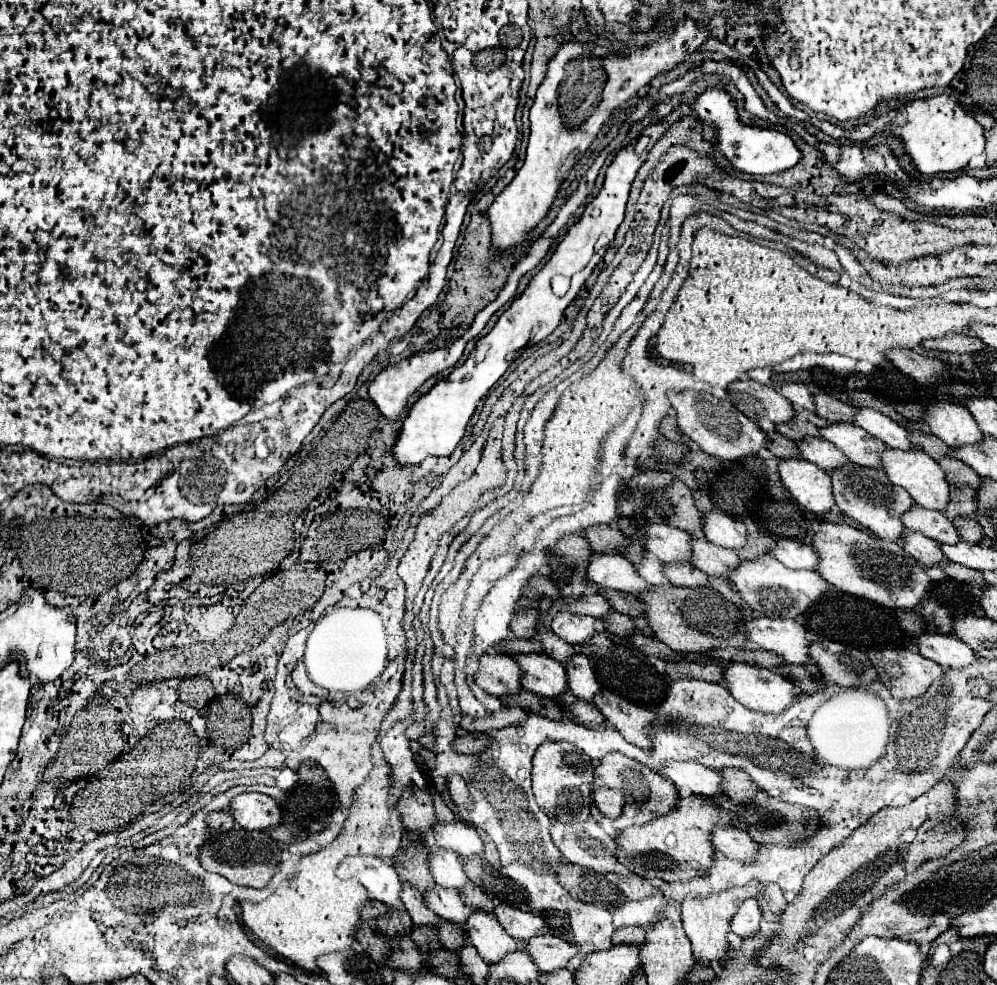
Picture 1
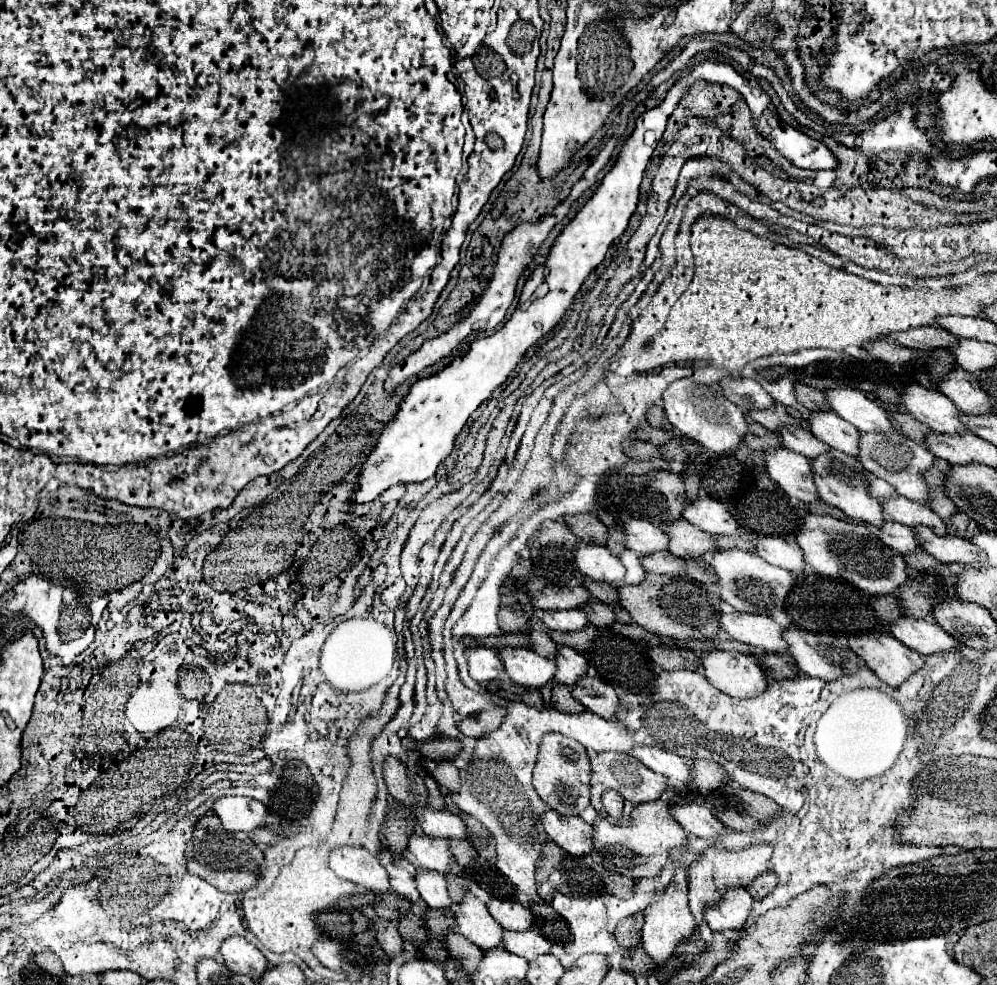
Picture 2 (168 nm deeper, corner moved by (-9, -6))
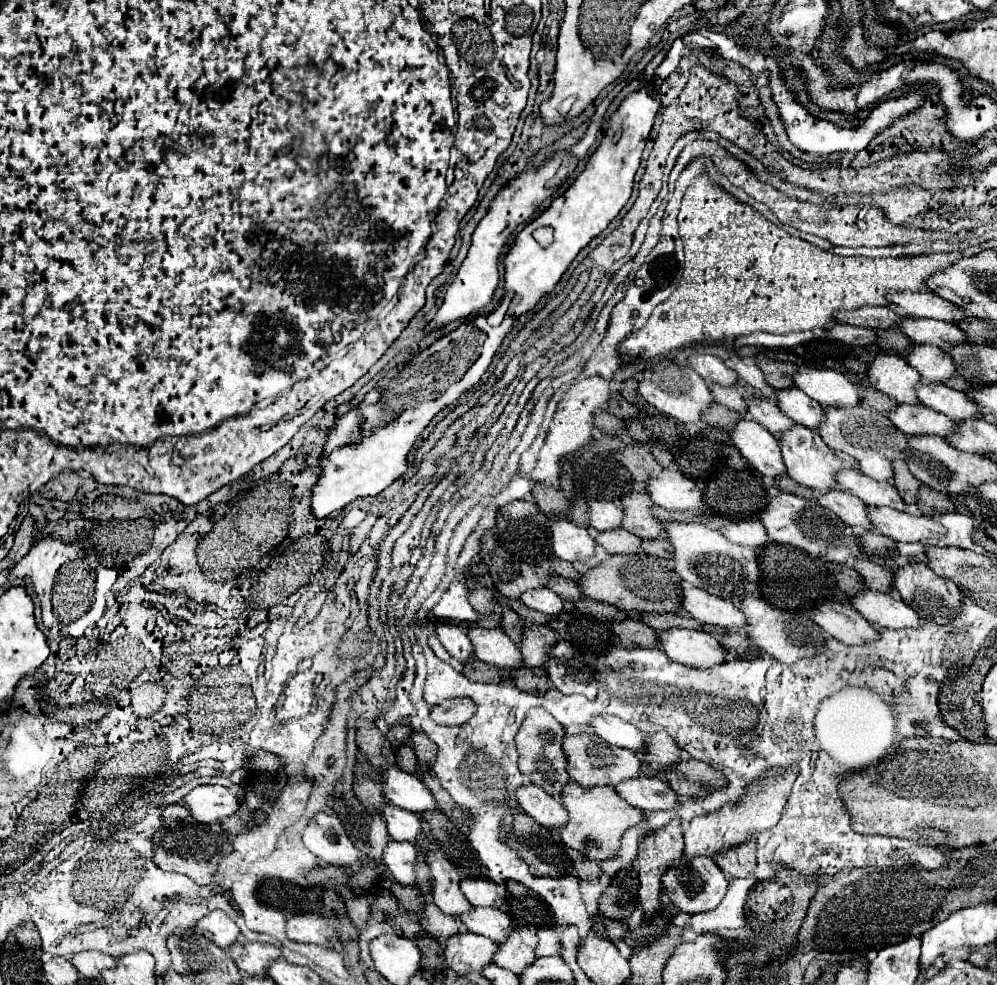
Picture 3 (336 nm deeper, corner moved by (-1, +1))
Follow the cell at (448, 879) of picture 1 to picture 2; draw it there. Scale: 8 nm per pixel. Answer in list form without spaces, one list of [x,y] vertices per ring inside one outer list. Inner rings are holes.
[[[417,833],[417,835],[411,835],[407,851],[413,857],[411,861],[413,861],[415,867],[449,875],[451,865],[453,865],[453,855],[451,855],[451,849],[449,849],[449,841],[431,839],[429,835]]]

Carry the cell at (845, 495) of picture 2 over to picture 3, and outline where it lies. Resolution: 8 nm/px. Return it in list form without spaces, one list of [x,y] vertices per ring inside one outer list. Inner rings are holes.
[[[795,424],[793,428],[781,432],[779,436],[775,436],[777,442],[779,442],[779,450],[781,450],[781,456],[783,456],[783,462],[785,462],[785,468],[787,468],[787,474],[803,484],[803,486],[809,486],[811,490],[817,490],[817,492],[827,492],[831,488],[837,488],[835,486],[835,472],[839,468],[859,468],[855,464],[855,460],[851,460],[851,456],[843,454],[843,452],[835,452],[831,450],[827,444],[823,444],[821,436],[807,428],[807,426],[801,426],[801,424]]]

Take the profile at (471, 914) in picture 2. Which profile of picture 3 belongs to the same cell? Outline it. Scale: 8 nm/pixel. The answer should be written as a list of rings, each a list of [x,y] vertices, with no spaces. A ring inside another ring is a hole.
[[[435,846],[425,850],[423,856],[431,872],[435,904],[449,916],[459,916],[459,912],[467,912],[471,904],[459,888],[459,872],[453,868],[453,864]]]

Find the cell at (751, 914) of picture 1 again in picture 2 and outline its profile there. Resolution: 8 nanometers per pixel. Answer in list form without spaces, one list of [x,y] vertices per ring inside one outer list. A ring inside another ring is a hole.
[[[739,889],[727,891],[727,897],[719,905],[719,909],[707,911],[707,925],[713,931],[727,931],[727,929],[743,929],[753,911],[753,897]]]

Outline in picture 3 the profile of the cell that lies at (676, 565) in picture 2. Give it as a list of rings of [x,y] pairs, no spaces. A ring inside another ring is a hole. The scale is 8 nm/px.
[[[615,528],[607,532],[599,532],[595,536],[595,544],[603,546],[609,554],[635,554],[639,550],[641,538],[637,538],[635,534],[623,528]]]

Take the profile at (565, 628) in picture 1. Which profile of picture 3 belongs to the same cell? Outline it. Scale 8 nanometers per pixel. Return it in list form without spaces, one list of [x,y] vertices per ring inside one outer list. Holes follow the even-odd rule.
[[[537,588],[537,590],[527,590],[521,594],[521,602],[537,612],[549,614],[549,616],[557,616],[563,610],[563,602],[561,598],[551,592],[549,588]]]

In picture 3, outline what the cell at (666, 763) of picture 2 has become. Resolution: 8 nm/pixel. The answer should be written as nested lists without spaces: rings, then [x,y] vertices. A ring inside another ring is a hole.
[[[607,714],[593,716],[591,718],[591,728],[599,738],[603,738],[609,744],[629,748],[637,754],[641,754],[643,748],[645,748],[645,734],[639,732],[633,724],[623,722],[617,716],[607,716]]]

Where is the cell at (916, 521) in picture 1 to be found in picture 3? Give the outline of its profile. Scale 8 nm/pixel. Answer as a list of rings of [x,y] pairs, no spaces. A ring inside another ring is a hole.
[[[839,470],[835,474],[835,480],[841,490],[861,498],[869,506],[889,506],[895,510],[905,510],[897,488],[889,482],[877,482],[857,470]]]

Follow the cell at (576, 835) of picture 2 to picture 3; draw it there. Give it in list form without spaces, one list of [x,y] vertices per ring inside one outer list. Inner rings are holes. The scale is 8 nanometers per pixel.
[[[527,782],[515,790],[515,798],[519,806],[541,826],[553,830],[561,828],[567,822],[567,810],[561,802],[557,802],[551,794],[547,794],[543,788],[537,788],[535,784]]]

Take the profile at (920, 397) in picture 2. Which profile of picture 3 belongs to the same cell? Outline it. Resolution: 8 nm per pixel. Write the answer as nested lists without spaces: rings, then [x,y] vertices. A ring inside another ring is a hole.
[[[877,354],[867,366],[867,378],[877,390],[891,396],[899,404],[921,404],[915,396],[915,384],[921,376],[903,356]]]

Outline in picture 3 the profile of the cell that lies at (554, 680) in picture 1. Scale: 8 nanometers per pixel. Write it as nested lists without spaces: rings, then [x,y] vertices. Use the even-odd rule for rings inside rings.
[[[471,626],[467,636],[473,644],[473,656],[501,668],[519,668],[523,664],[519,646],[499,628]]]

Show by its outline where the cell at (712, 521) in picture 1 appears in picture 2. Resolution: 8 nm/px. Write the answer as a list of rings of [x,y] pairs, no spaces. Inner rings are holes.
[[[701,495],[695,503],[685,507],[683,517],[711,535],[735,535],[739,531],[735,515],[729,513],[729,509],[723,503],[707,495]]]

